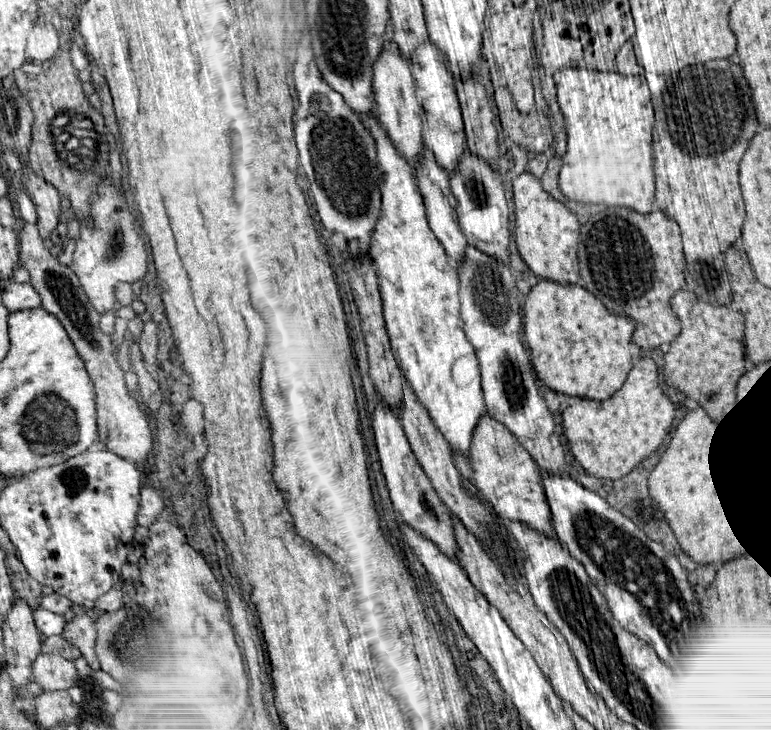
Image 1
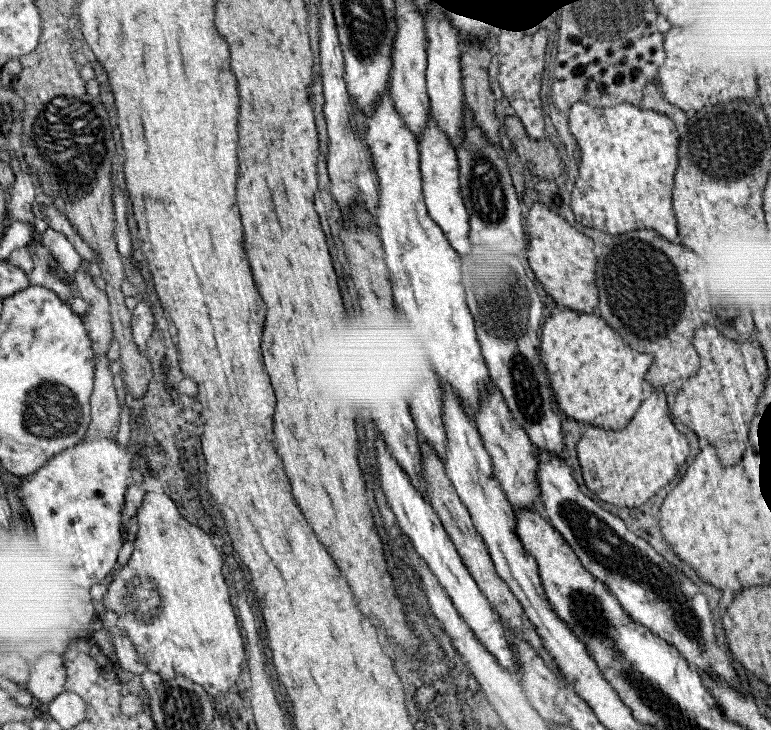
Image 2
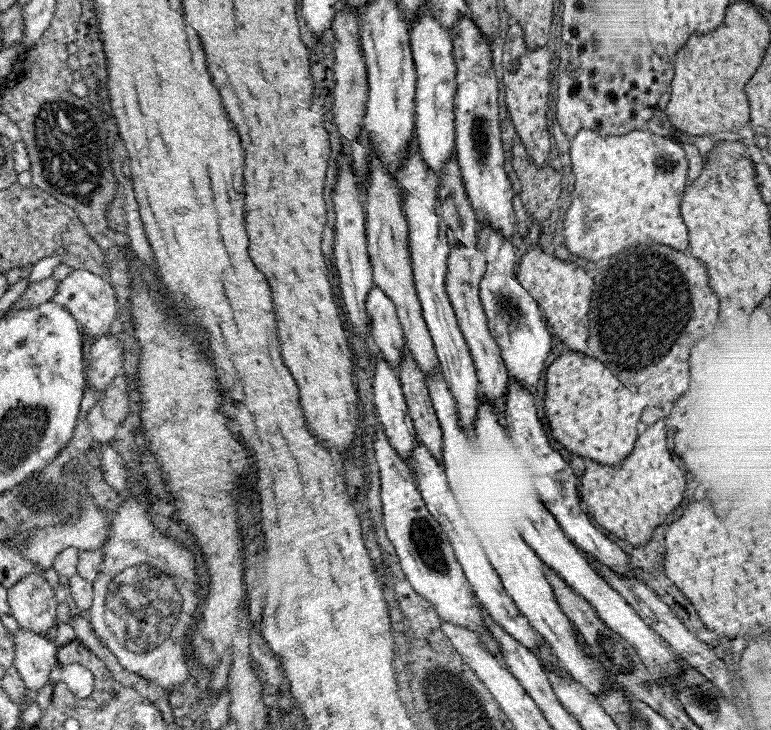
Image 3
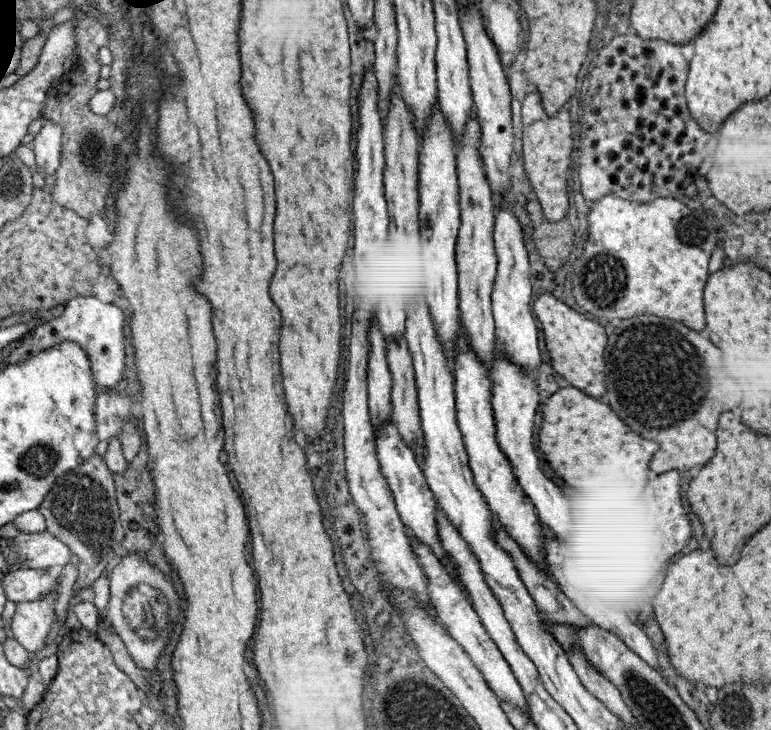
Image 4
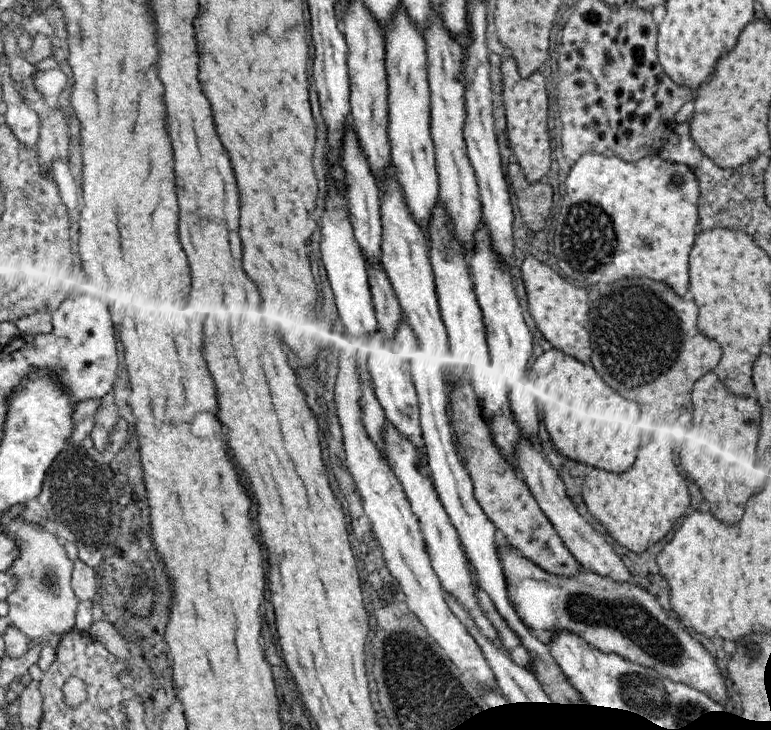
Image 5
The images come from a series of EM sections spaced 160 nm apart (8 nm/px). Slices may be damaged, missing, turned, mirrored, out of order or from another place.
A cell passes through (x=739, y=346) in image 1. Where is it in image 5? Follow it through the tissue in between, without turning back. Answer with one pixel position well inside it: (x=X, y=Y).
(x=723, y=426)

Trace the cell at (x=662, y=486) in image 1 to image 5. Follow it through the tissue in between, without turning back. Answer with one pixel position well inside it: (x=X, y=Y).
(x=770, y=572)

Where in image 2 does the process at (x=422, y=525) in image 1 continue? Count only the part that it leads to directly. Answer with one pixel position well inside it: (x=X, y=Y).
(x=390, y=411)

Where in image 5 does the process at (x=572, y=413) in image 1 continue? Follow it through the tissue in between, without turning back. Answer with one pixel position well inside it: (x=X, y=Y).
(x=637, y=508)

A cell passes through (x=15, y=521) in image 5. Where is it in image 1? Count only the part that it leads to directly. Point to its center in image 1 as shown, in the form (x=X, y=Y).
(x=51, y=708)

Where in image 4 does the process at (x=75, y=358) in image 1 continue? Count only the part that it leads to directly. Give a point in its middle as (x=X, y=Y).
(x=41, y=418)

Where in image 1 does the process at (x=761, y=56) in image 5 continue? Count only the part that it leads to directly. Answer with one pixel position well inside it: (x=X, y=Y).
(x=683, y=23)

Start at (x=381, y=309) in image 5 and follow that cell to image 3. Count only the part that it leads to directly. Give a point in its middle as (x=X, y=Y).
(x=416, y=394)

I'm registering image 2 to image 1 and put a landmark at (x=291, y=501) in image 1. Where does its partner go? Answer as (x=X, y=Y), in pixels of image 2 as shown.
(x=286, y=464)

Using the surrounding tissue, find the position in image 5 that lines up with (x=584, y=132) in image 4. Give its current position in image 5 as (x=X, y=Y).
(x=560, y=82)

